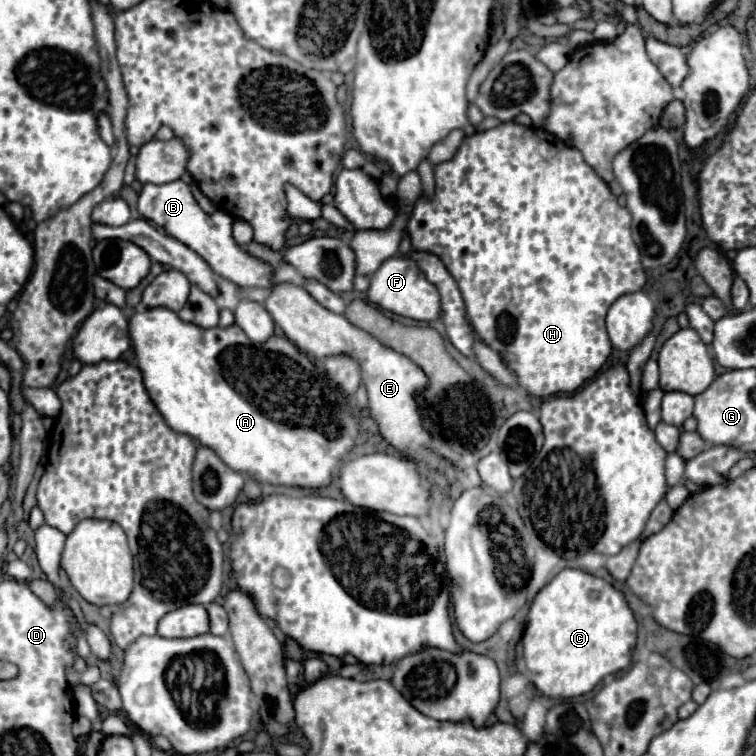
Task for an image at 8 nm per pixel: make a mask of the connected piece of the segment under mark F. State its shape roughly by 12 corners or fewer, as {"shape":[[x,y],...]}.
{"shape":[[388,258],[368,300],[394,314],[432,322],[440,292],[418,264]]}

